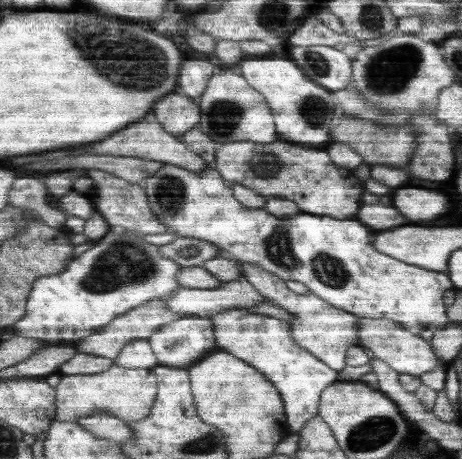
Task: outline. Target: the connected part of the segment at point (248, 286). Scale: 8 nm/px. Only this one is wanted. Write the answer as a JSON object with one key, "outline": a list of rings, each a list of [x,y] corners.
{"outline":[[[246,276],[226,282],[223,288],[180,287],[175,296],[170,295],[165,299],[173,311],[198,315],[199,317],[207,317],[213,311],[222,308],[241,309],[269,302],[267,298],[263,298],[263,294],[254,287],[252,280]]]}

